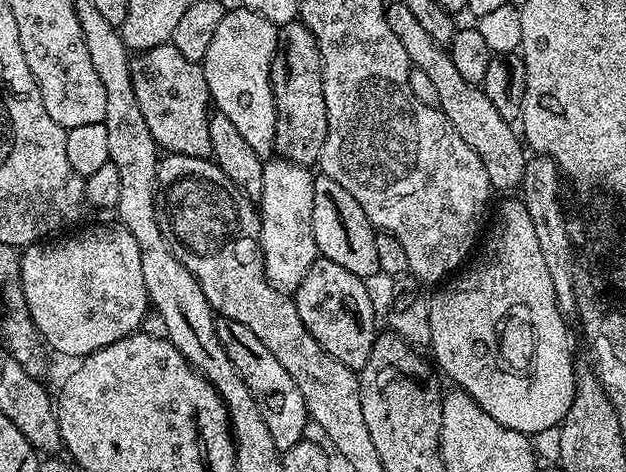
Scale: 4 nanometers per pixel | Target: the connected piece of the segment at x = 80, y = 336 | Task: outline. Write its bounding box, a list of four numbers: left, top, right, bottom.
[20,225,150,359]

